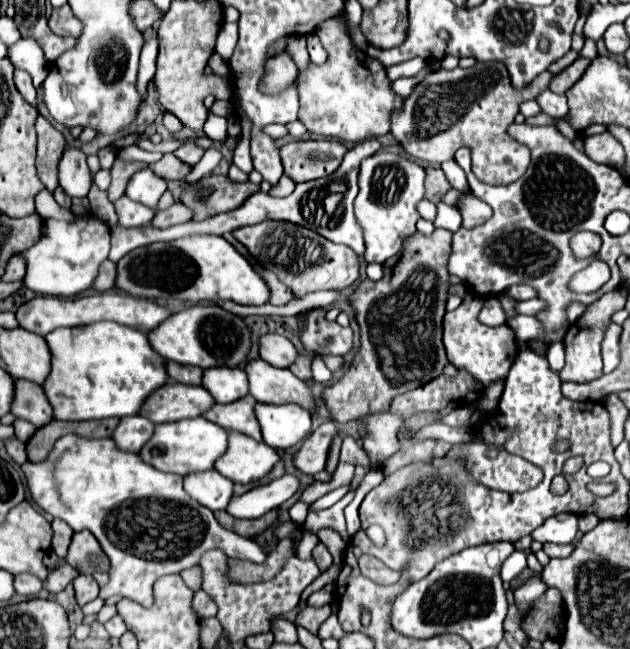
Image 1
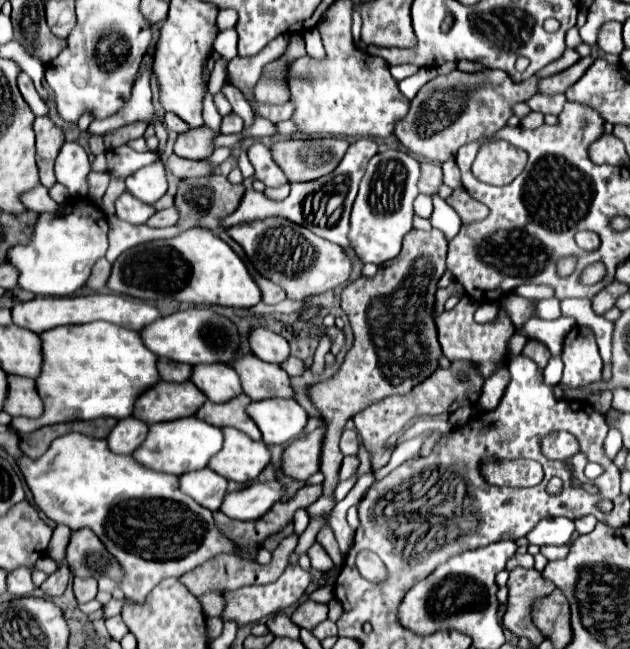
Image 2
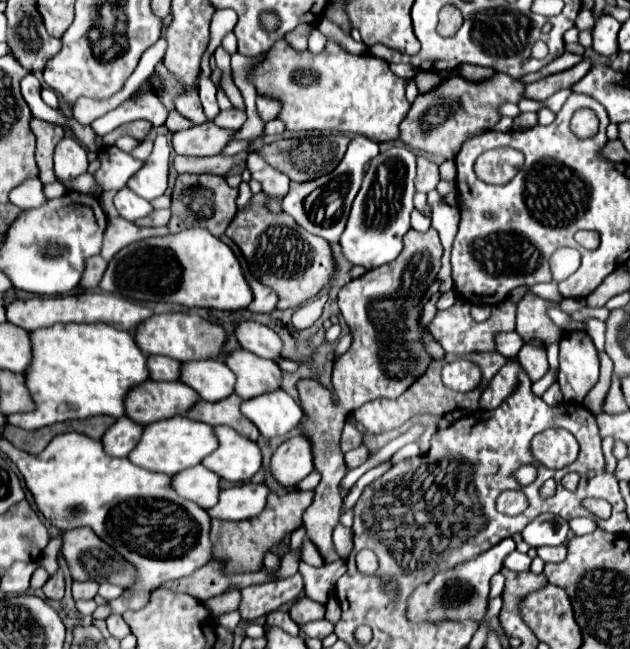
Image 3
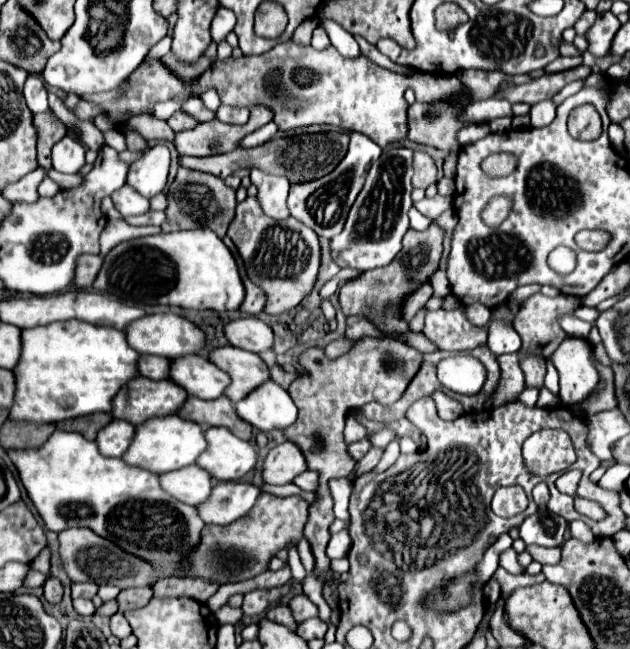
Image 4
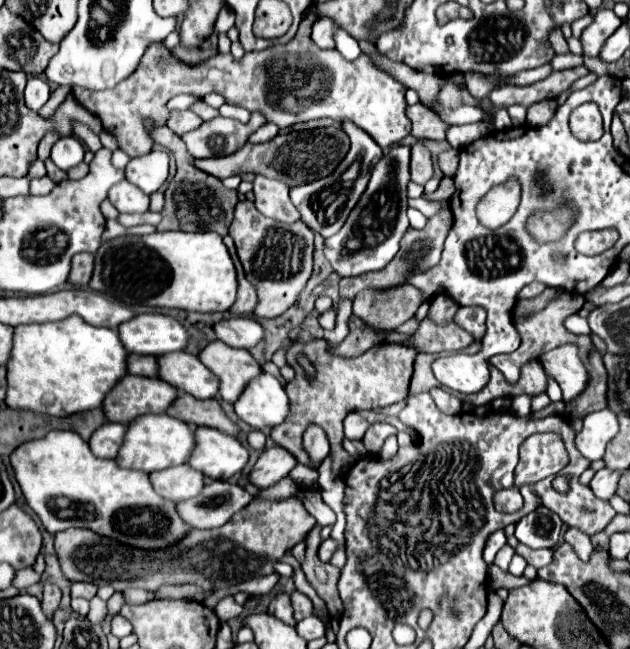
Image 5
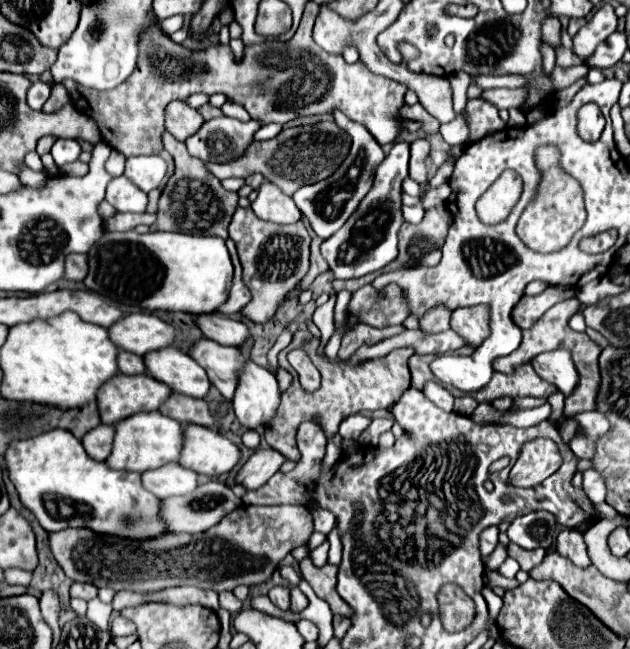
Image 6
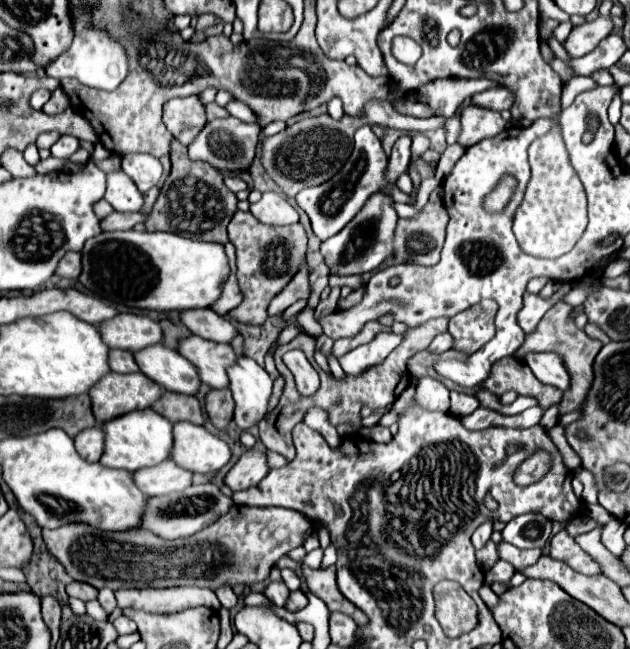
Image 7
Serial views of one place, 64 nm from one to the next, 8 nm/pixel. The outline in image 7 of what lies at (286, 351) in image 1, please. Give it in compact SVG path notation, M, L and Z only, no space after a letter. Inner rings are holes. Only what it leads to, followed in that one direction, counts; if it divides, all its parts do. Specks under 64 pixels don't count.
M198 308L198 310L186 310L182 312L182 322L196 334L212 342L226 342L230 344L234 336L238 336L238 328L224 318L212 312L212 308Z

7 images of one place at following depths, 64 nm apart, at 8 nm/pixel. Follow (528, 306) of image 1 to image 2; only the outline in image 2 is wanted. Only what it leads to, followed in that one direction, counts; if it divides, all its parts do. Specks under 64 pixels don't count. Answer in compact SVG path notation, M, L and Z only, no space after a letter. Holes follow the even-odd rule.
M544 298L544 300L536 300L534 302L534 314L538 318L546 318L546 320L554 320L560 318L560 304L552 298Z

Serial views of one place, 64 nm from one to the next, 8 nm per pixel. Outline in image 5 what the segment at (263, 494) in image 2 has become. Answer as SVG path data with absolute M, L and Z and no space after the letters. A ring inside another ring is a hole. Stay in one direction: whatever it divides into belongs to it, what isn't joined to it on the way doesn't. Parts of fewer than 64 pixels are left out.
M214 480L200 496L178 502L178 512L194 528L218 528L232 520L240 508L246 508L252 498L254 496L238 484Z

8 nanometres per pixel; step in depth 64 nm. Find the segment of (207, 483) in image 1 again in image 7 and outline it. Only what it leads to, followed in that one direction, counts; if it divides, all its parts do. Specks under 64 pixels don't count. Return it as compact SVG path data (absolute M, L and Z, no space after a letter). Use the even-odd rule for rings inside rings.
M166 460L158 466L136 470L134 482L146 496L164 496L190 488L192 472L180 468L178 464L174 464L174 460Z

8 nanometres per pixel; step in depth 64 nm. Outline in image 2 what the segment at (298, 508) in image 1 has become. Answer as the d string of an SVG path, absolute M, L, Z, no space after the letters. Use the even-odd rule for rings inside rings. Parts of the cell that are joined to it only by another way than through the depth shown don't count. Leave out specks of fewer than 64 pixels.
M299 509L296 511L293 524L294 524L294 533L300 536L302 532L307 528L309 523L309 516L306 509Z

